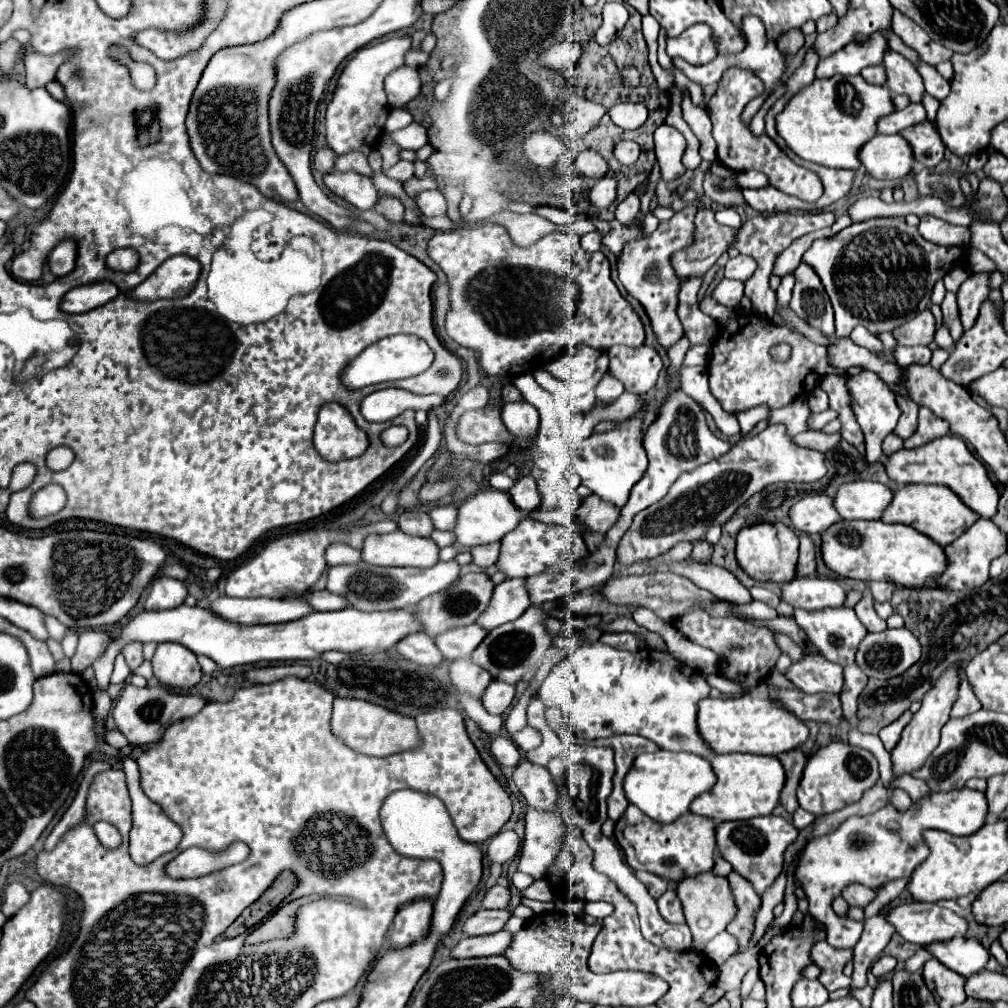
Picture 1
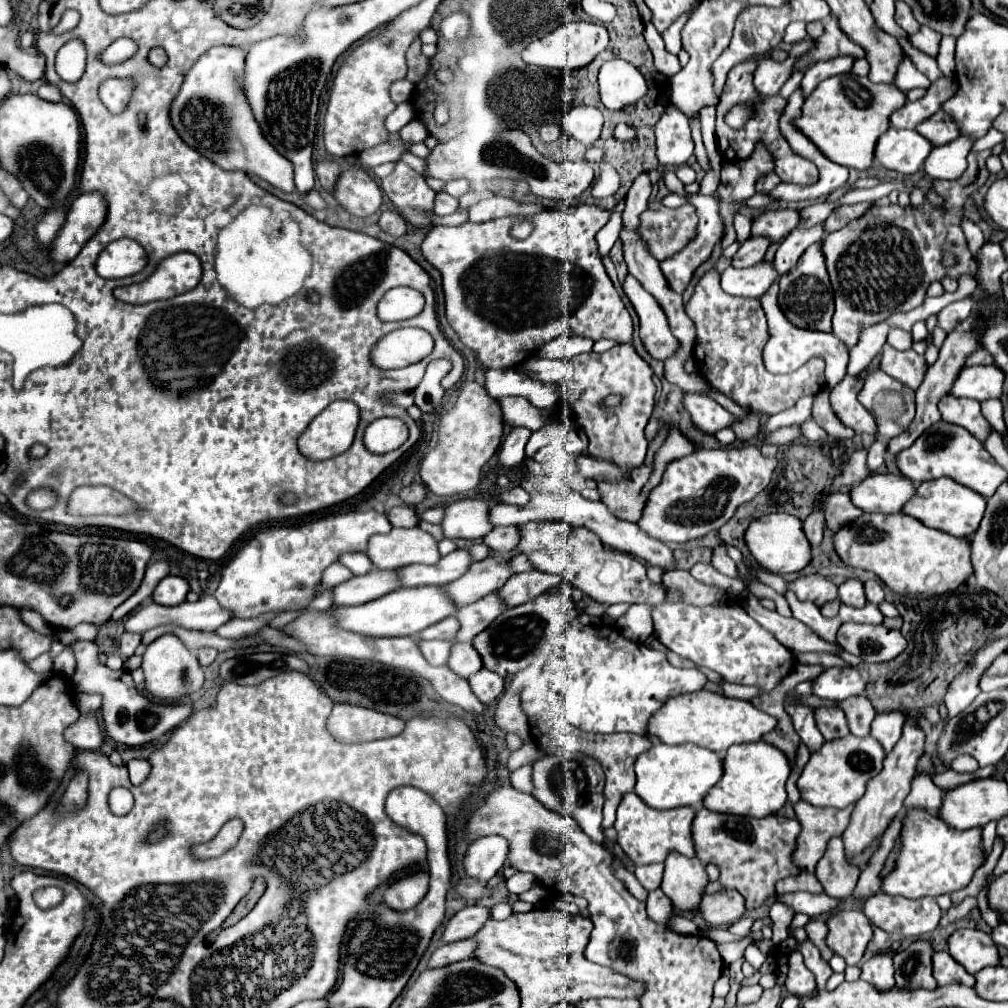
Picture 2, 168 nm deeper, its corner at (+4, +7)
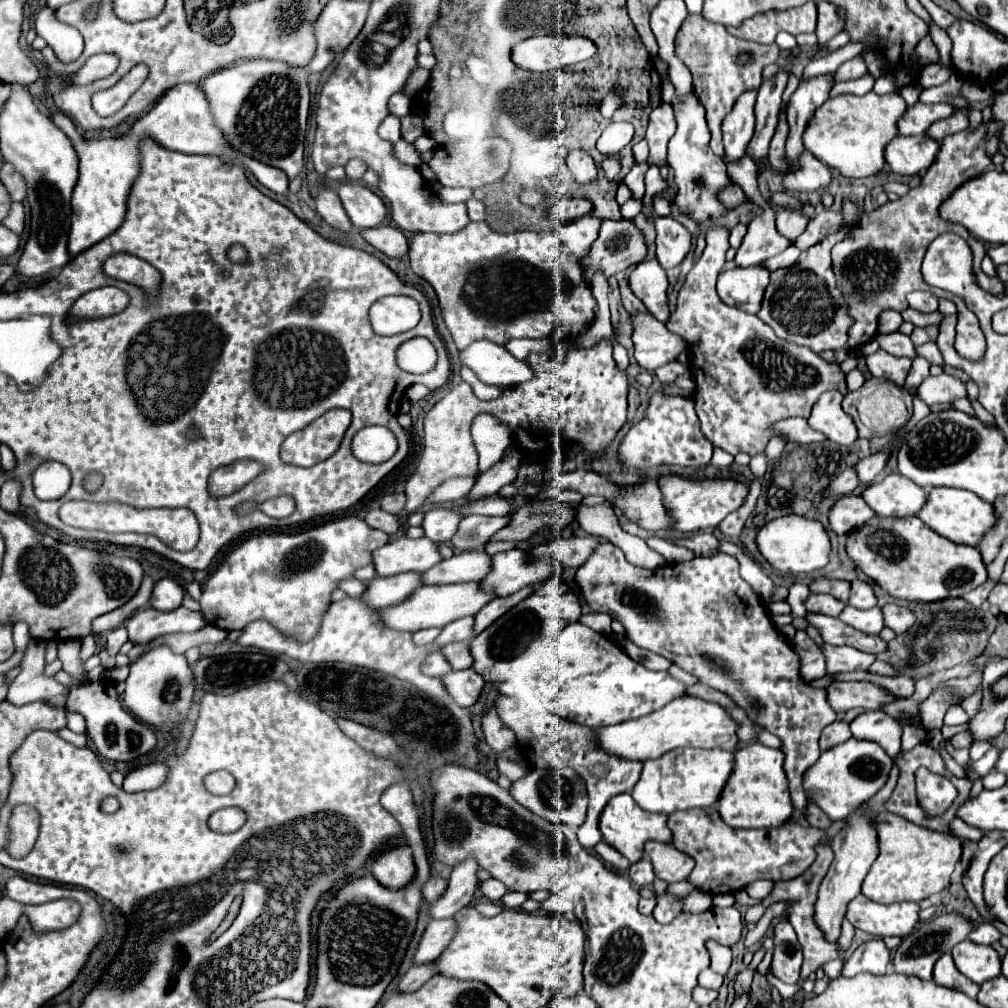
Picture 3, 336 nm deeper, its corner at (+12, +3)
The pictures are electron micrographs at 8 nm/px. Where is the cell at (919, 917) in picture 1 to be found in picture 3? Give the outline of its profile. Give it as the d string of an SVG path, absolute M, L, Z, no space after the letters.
M858 894L850 904L846 918L860 930L886 938L886 936L908 936L920 922L920 906L916 902L900 904L876 904L864 894Z

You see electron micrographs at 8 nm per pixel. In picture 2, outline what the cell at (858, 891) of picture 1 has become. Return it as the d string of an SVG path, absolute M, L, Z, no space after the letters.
M830 838L824 856L816 864L816 872L820 884L824 886L824 894L830 898L848 898L858 882L860 870L844 862L844 846L842 840Z

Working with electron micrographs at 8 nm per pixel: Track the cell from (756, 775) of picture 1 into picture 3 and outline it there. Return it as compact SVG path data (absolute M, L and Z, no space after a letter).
M760 742L734 754L734 770L718 798L720 818L734 828L772 828L782 826L792 816L788 780L784 774L784 752L766 748Z

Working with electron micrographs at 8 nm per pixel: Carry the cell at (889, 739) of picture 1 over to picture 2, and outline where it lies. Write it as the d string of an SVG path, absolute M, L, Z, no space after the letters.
M878 712L876 718L872 720L872 738L876 738L886 752L890 752L896 742L902 736L902 726L904 726L904 714L900 712Z

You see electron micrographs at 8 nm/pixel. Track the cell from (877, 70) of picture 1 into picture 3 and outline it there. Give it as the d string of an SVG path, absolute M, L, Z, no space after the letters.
M856 56L856 58L852 58L852 60L844 62L844 64L840 64L840 68L836 70L834 78L836 78L838 82L842 82L842 80L854 80L854 78L860 78L860 76L864 76L864 74L866 74L864 60L862 60L860 56Z

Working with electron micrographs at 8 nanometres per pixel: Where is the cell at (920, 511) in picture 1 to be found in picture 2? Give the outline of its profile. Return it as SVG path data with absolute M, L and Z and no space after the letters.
M938 478L938 480L928 480L918 484L916 488L916 496L904 506L904 514L918 518L922 524L948 532L952 536L968 536L972 538L972 534L978 530L980 520L984 516L984 508L986 508L986 500L974 492L972 488L966 488L962 484L956 484L952 478Z

